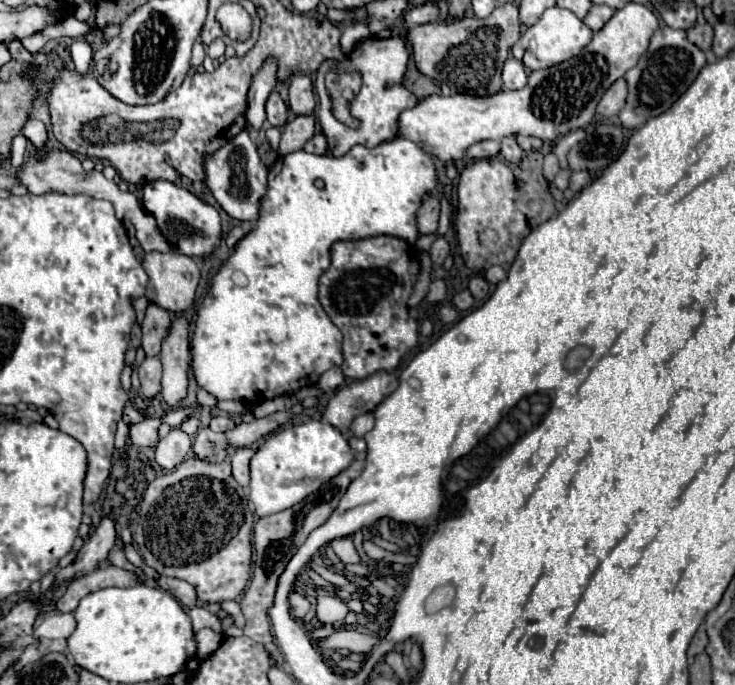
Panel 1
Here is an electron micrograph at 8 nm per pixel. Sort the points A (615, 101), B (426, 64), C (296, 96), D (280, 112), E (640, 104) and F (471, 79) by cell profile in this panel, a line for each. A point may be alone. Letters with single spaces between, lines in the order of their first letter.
A
B F
C
D
E

